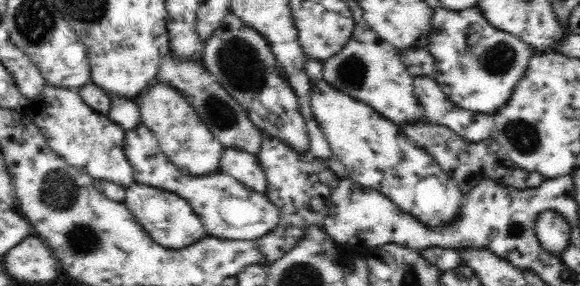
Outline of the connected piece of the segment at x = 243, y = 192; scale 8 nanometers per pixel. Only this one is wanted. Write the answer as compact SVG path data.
M139 123L125 132L125 155L133 169L134 182L165 188L179 196L193 200L195 214L203 218L207 235L227 240L253 240L267 236L279 222L279 209L266 194L247 188L242 182L219 170L209 176L193 176L179 170L160 149L153 131Z

